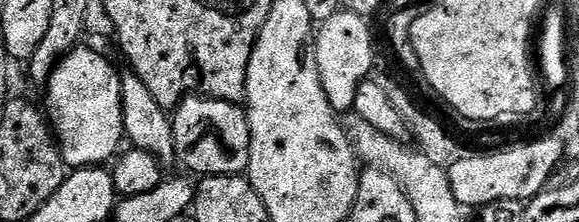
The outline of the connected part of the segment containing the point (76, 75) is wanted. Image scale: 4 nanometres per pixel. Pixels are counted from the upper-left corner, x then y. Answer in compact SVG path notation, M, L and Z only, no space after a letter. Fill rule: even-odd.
M83 48L72 49L51 72L45 85L45 113L68 166L103 167L120 152L119 144L125 141L123 83L120 70L115 70L97 50Z

